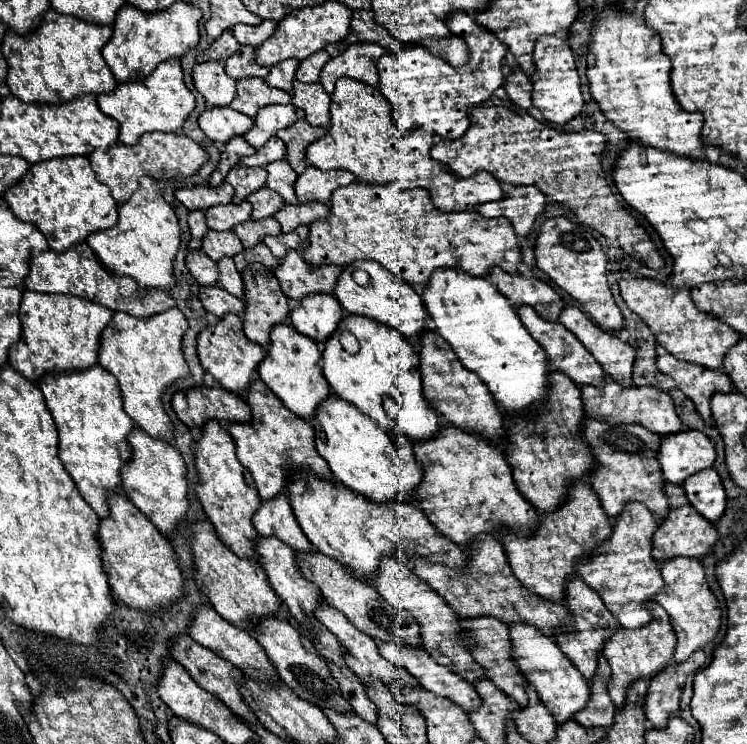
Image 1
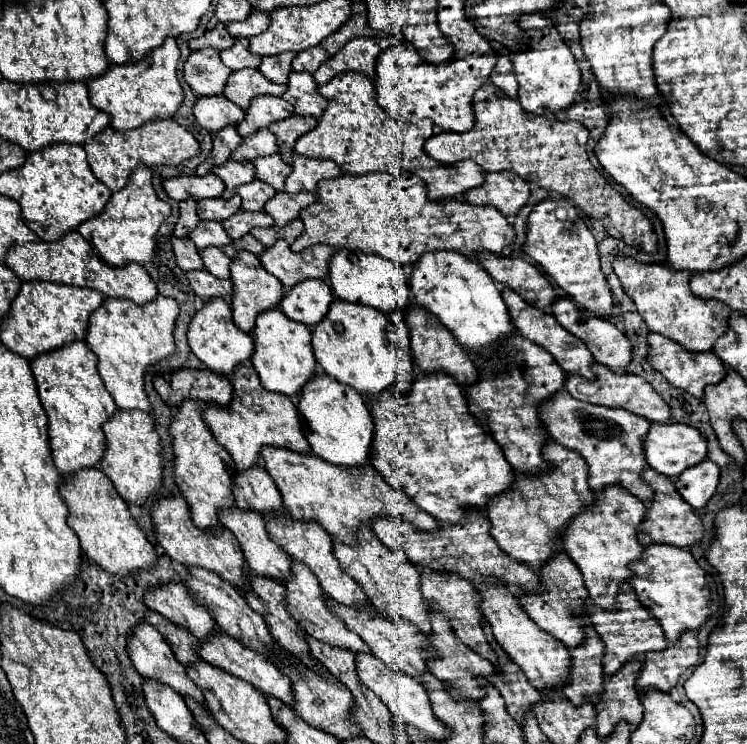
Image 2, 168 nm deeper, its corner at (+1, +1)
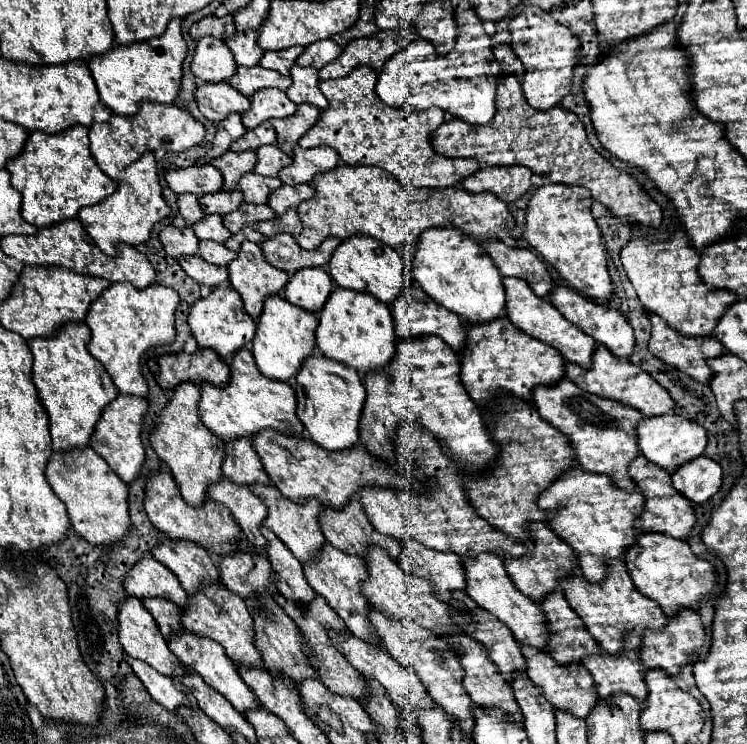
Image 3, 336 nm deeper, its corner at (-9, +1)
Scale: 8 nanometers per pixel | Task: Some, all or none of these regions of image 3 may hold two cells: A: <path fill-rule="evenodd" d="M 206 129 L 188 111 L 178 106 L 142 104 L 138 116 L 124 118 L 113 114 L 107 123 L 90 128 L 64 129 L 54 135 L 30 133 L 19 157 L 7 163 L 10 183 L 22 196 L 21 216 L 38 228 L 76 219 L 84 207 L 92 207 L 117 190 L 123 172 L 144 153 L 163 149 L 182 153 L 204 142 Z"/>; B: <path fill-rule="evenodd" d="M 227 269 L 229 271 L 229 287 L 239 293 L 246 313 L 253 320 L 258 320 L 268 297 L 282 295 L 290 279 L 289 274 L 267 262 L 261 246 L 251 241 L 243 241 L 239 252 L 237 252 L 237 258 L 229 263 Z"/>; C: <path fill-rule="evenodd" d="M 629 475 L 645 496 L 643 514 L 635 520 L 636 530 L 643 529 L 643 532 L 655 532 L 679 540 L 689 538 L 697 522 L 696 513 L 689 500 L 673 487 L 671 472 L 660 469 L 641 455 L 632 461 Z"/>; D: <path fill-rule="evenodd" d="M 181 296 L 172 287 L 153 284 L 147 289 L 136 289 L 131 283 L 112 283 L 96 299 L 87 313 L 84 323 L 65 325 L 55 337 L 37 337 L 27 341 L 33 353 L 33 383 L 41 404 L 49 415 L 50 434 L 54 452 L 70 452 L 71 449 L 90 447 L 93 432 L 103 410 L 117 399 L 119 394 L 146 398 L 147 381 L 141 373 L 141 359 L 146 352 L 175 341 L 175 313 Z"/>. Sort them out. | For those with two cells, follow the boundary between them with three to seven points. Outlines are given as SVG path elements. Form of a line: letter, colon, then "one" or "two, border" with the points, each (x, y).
A: two, border (89, 128), (87, 136), (91, 155), (96, 164), (116, 182)
B: one
C: one
D: two, border (85, 322), (90, 333), (87, 348), (100, 362), (120, 393)

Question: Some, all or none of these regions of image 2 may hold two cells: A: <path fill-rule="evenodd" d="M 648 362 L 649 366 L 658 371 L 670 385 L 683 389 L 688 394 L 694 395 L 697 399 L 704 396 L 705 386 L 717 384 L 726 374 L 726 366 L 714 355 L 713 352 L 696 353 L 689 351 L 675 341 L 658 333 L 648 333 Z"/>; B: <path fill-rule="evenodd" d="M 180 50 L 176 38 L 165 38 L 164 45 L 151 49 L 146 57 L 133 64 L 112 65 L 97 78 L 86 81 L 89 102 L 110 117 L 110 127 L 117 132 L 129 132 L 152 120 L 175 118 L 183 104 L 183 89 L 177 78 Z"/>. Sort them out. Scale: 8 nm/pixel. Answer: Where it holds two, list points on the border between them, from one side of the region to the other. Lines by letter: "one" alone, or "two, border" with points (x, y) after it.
A: one
B: one

